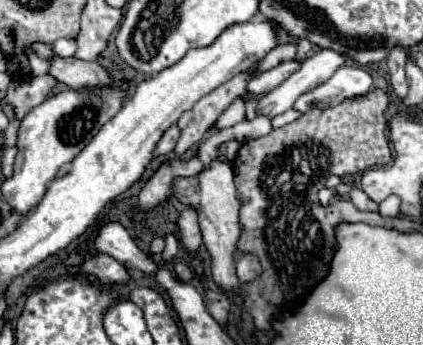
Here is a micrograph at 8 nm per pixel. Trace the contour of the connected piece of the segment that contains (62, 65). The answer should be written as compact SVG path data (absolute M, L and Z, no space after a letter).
M31 44L31 52L43 60L49 60L49 74L69 88L111 84L109 74L97 62L85 62L75 56L61 58L53 52L53 44Z

